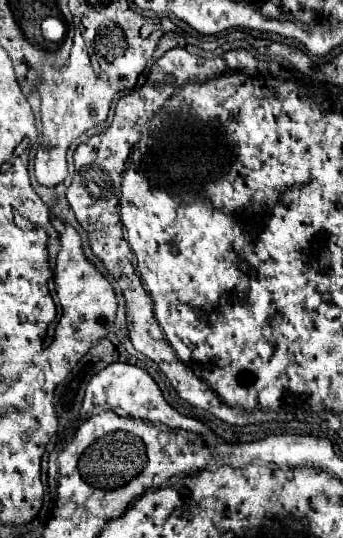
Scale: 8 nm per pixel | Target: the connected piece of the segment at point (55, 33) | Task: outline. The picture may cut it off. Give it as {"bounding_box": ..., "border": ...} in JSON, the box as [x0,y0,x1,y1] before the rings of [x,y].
{"bounding_box":[41,16,66,43],"border":[[[49,16],[41,23],[41,31],[45,40],[58,43],[66,34],[66,26],[63,20]]]}

